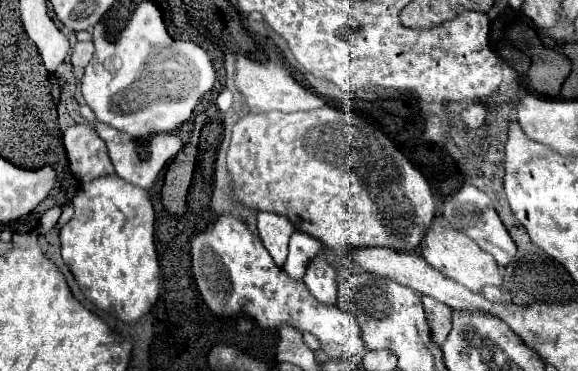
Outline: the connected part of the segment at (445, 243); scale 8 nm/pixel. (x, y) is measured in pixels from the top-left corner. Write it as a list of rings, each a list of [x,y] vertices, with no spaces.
[[[440,215],[432,221],[430,229],[424,235],[422,257],[442,275],[468,287],[472,293],[480,293],[484,285],[502,285],[502,273],[492,255],[484,253],[468,235],[452,229]]]

